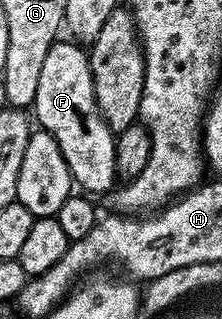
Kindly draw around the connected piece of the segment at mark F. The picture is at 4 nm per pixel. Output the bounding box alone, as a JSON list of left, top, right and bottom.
[34,41,118,193]

